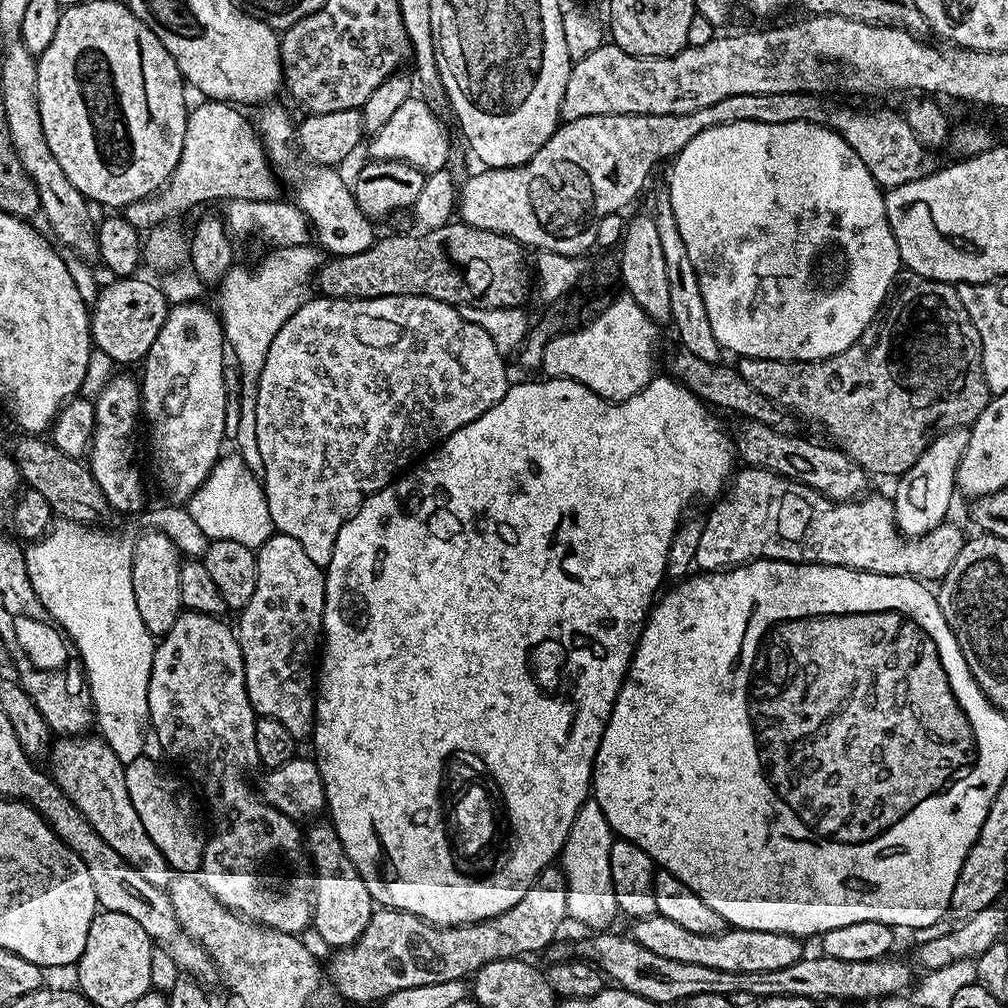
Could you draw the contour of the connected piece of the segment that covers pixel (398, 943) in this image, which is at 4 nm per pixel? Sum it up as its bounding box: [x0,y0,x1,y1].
[326,866,569,1004]

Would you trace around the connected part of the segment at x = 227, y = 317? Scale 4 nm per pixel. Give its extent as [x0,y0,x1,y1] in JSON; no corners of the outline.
[218,244,324,476]

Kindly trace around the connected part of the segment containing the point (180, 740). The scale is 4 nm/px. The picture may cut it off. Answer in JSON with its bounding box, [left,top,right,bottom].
[148,611,316,934]

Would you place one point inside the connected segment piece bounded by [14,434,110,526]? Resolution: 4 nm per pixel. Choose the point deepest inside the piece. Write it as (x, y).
(65, 481)

